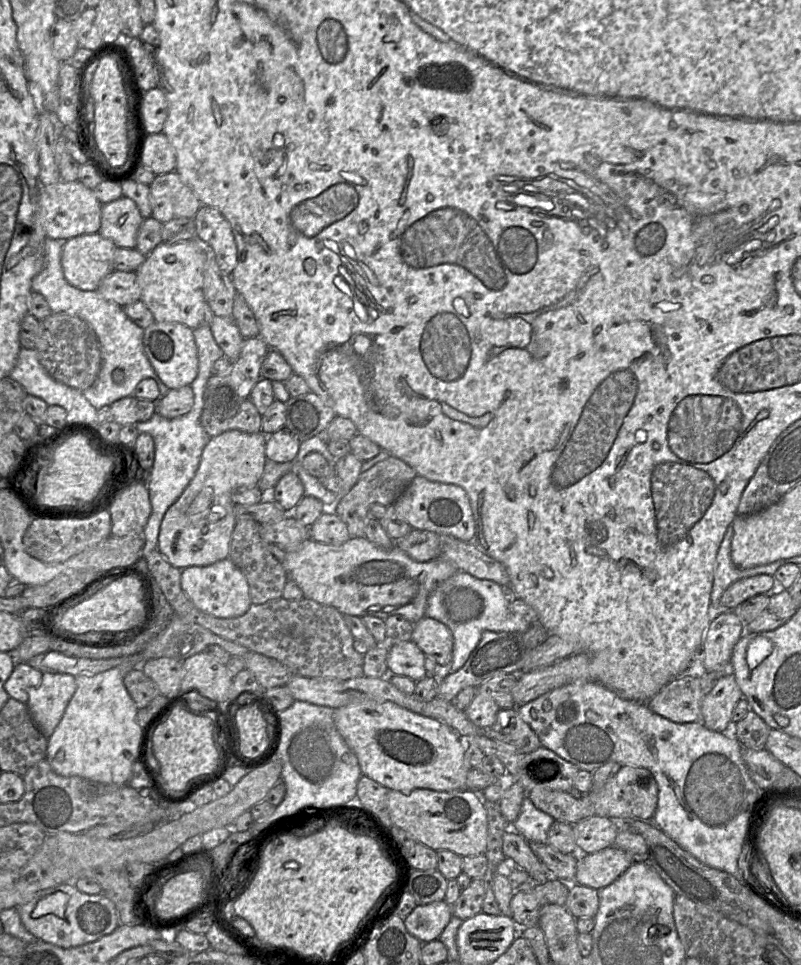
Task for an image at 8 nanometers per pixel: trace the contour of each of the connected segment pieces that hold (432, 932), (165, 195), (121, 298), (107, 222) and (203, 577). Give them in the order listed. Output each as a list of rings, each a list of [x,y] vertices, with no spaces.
[[[442,900],[417,905],[404,919],[404,924],[411,935],[428,943],[440,937],[452,916],[452,906]]]
[[[176,171],[159,174],[150,184],[152,217],[161,223],[174,218],[193,219],[202,206],[193,189]]]
[[[113,271],[101,281],[97,292],[121,307],[141,300],[136,272]]]
[[[123,195],[102,205],[99,233],[111,239],[117,247],[133,249],[143,221],[136,203]]]
[[[229,558],[208,566],[186,567],[181,571],[180,583],[186,596],[198,609],[218,618],[239,617],[252,604],[245,576]]]

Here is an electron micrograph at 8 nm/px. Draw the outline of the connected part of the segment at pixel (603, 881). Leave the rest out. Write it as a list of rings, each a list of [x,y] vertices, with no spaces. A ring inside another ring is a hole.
[[[614,846],[592,854],[578,855],[576,882],[601,890],[620,877],[633,861],[629,854]]]

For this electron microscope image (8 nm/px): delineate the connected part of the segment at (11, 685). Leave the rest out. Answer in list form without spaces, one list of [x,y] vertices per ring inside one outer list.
[[[16,662],[13,672],[4,683],[4,689],[10,698],[26,704],[30,691],[40,684],[42,675],[41,671],[27,662]]]

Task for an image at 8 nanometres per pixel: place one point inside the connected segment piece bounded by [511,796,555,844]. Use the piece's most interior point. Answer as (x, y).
(532, 824)

